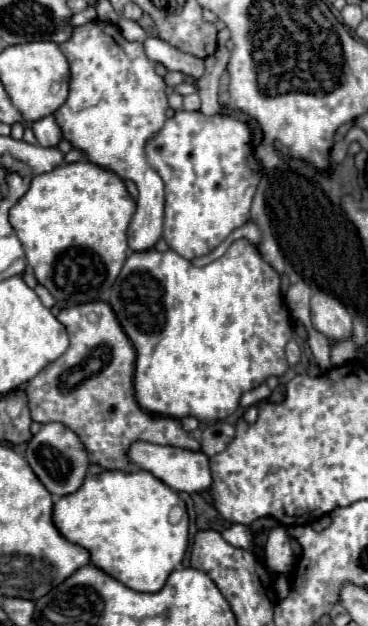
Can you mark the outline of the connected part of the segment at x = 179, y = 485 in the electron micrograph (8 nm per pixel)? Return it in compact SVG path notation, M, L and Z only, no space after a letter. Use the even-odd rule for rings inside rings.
M136 441L130 445L128 457L140 469L150 471L154 477L164 481L174 491L186 491L192 495L192 493L210 491L210 487L212 487L208 455L204 455L202 451L190 451L190 449L180 449L180 447L170 447L170 445L154 445L154 443Z

